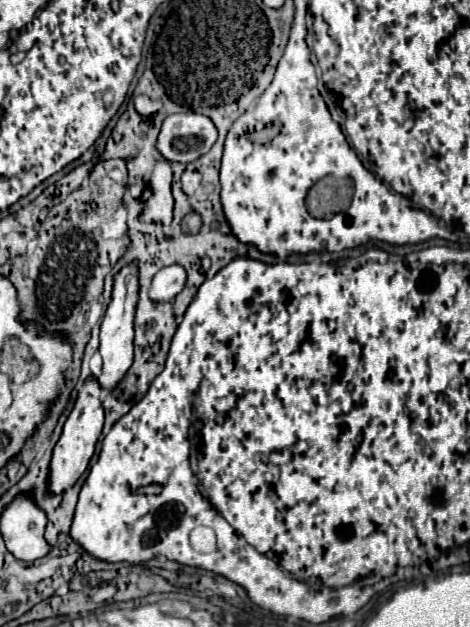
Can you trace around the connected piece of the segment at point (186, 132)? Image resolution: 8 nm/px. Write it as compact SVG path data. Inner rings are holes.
M197 112L171 114L163 120L157 136L157 150L169 162L193 162L209 152L217 140L213 122Z

